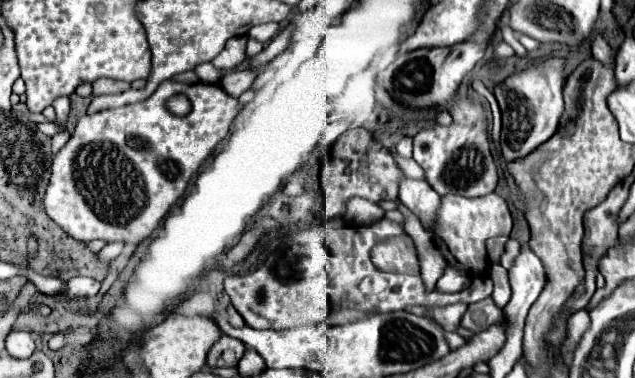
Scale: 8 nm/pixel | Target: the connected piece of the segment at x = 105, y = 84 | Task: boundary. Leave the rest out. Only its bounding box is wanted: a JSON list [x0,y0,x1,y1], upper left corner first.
[94,78,130,94]

